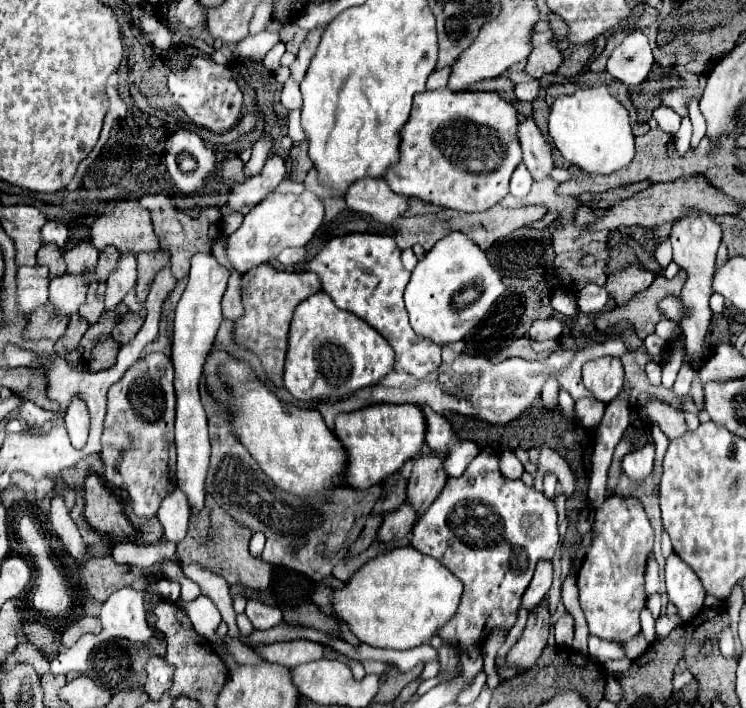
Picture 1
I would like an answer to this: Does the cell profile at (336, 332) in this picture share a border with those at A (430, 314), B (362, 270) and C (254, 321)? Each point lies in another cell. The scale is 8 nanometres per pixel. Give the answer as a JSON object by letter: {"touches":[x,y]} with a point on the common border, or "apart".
{"A":"apart","B":{"touches":[366,323]},"C":{"touches":[287,335]}}

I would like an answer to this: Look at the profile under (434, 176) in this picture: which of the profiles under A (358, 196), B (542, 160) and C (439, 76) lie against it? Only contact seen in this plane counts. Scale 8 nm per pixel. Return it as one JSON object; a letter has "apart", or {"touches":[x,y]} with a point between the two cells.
{"A":{"touches":[394,190]},"B":{"touches":[520,143]},"C":{"touches":[436,89]}}

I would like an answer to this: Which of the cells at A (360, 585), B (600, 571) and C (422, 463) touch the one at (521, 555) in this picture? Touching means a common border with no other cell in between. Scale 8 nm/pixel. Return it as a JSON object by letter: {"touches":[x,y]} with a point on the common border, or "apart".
{"A":{"touches":[452,573]},"B":"apart","C":{"touches":[434,500]}}

